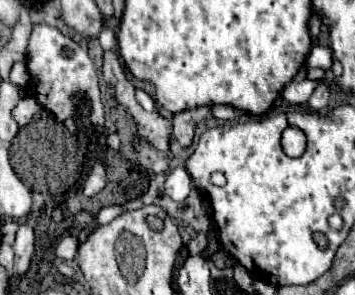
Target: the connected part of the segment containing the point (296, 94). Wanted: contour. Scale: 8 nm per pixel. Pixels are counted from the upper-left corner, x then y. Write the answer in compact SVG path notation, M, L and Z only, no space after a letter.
M289 82L283 90L283 98L289 102L289 104L305 104L309 100L309 96L313 94L317 82Z

